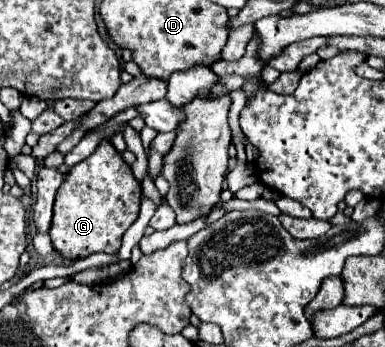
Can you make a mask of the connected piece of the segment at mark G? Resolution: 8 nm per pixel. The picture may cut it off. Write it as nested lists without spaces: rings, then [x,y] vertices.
[[[108,139],[100,141],[98,149],[90,157],[68,171],[64,183],[56,191],[50,229],[54,249],[70,259],[88,257],[92,253],[118,253],[124,231],[138,217],[140,197],[140,183],[130,165],[122,159],[122,153],[118,153]]]

